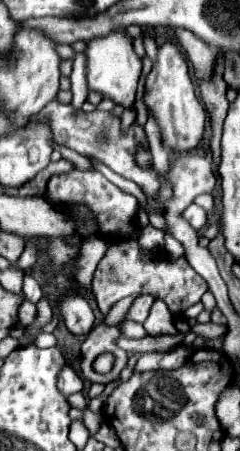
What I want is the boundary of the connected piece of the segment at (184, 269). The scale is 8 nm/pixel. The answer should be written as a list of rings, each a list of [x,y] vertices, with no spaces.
[[[114,243],[112,249],[108,249],[106,255],[102,257],[102,261],[98,263],[98,269],[96,269],[94,281],[92,281],[92,289],[94,289],[94,297],[98,301],[98,307],[104,315],[108,313],[112,303],[116,303],[122,297],[134,295],[134,293],[154,295],[156,299],[162,299],[174,315],[180,315],[182,311],[186,311],[188,307],[198,303],[200,297],[208,291],[208,285],[204,285],[204,279],[188,265],[188,261],[184,257],[174,263],[170,263],[168,259],[160,261],[158,257],[154,257],[148,263],[142,263],[140,261],[142,251],[144,249],[138,243]]]

